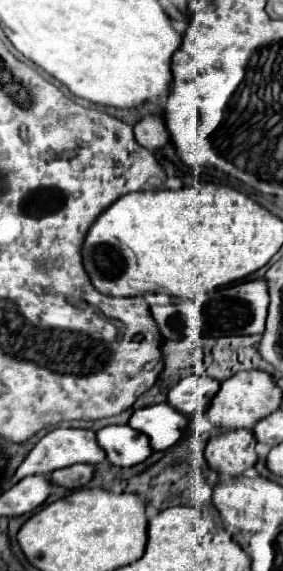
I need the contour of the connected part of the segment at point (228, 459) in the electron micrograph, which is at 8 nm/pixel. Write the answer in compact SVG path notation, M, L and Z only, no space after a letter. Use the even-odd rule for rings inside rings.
M236 429L214 435L206 445L206 463L220 477L238 477L258 461L252 431Z

